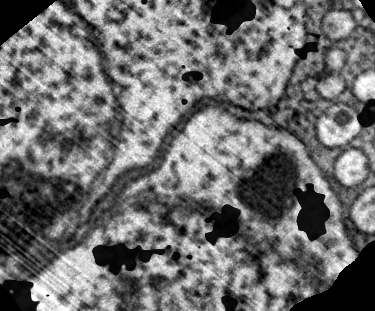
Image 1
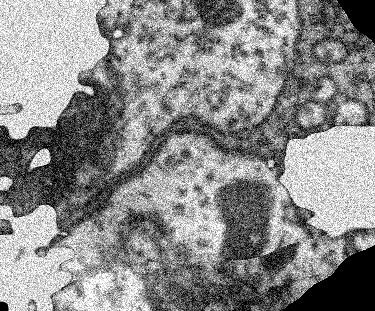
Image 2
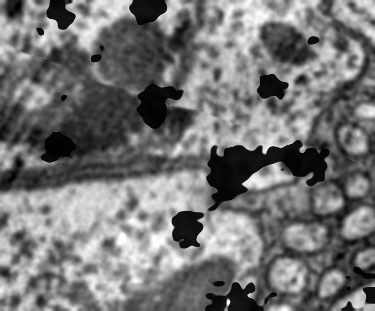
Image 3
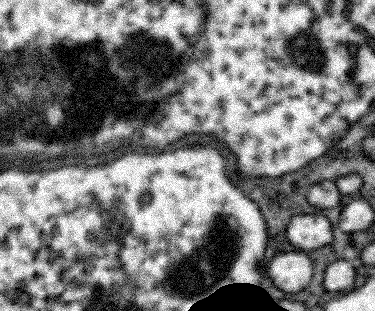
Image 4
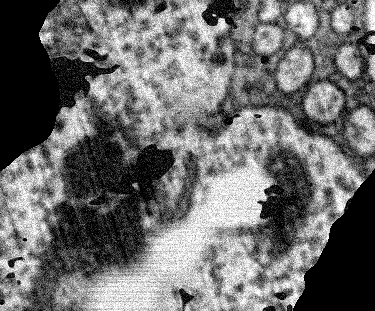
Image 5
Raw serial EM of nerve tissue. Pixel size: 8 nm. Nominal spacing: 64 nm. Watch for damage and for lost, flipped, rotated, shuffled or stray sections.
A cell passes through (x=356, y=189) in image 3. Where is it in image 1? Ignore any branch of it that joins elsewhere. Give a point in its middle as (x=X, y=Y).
(x=336, y=59)

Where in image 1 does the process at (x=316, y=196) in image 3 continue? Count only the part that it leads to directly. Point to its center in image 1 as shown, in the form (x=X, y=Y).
(x=329, y=89)

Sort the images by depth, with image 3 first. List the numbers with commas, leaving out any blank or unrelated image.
3, 5, 4, 2, 1

